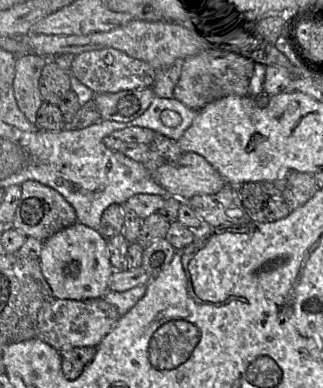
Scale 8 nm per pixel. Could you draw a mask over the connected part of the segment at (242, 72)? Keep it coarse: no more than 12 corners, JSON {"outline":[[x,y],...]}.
{"outline":[[226,49],[182,61],[173,98],[198,112],[248,96],[255,62]]}

